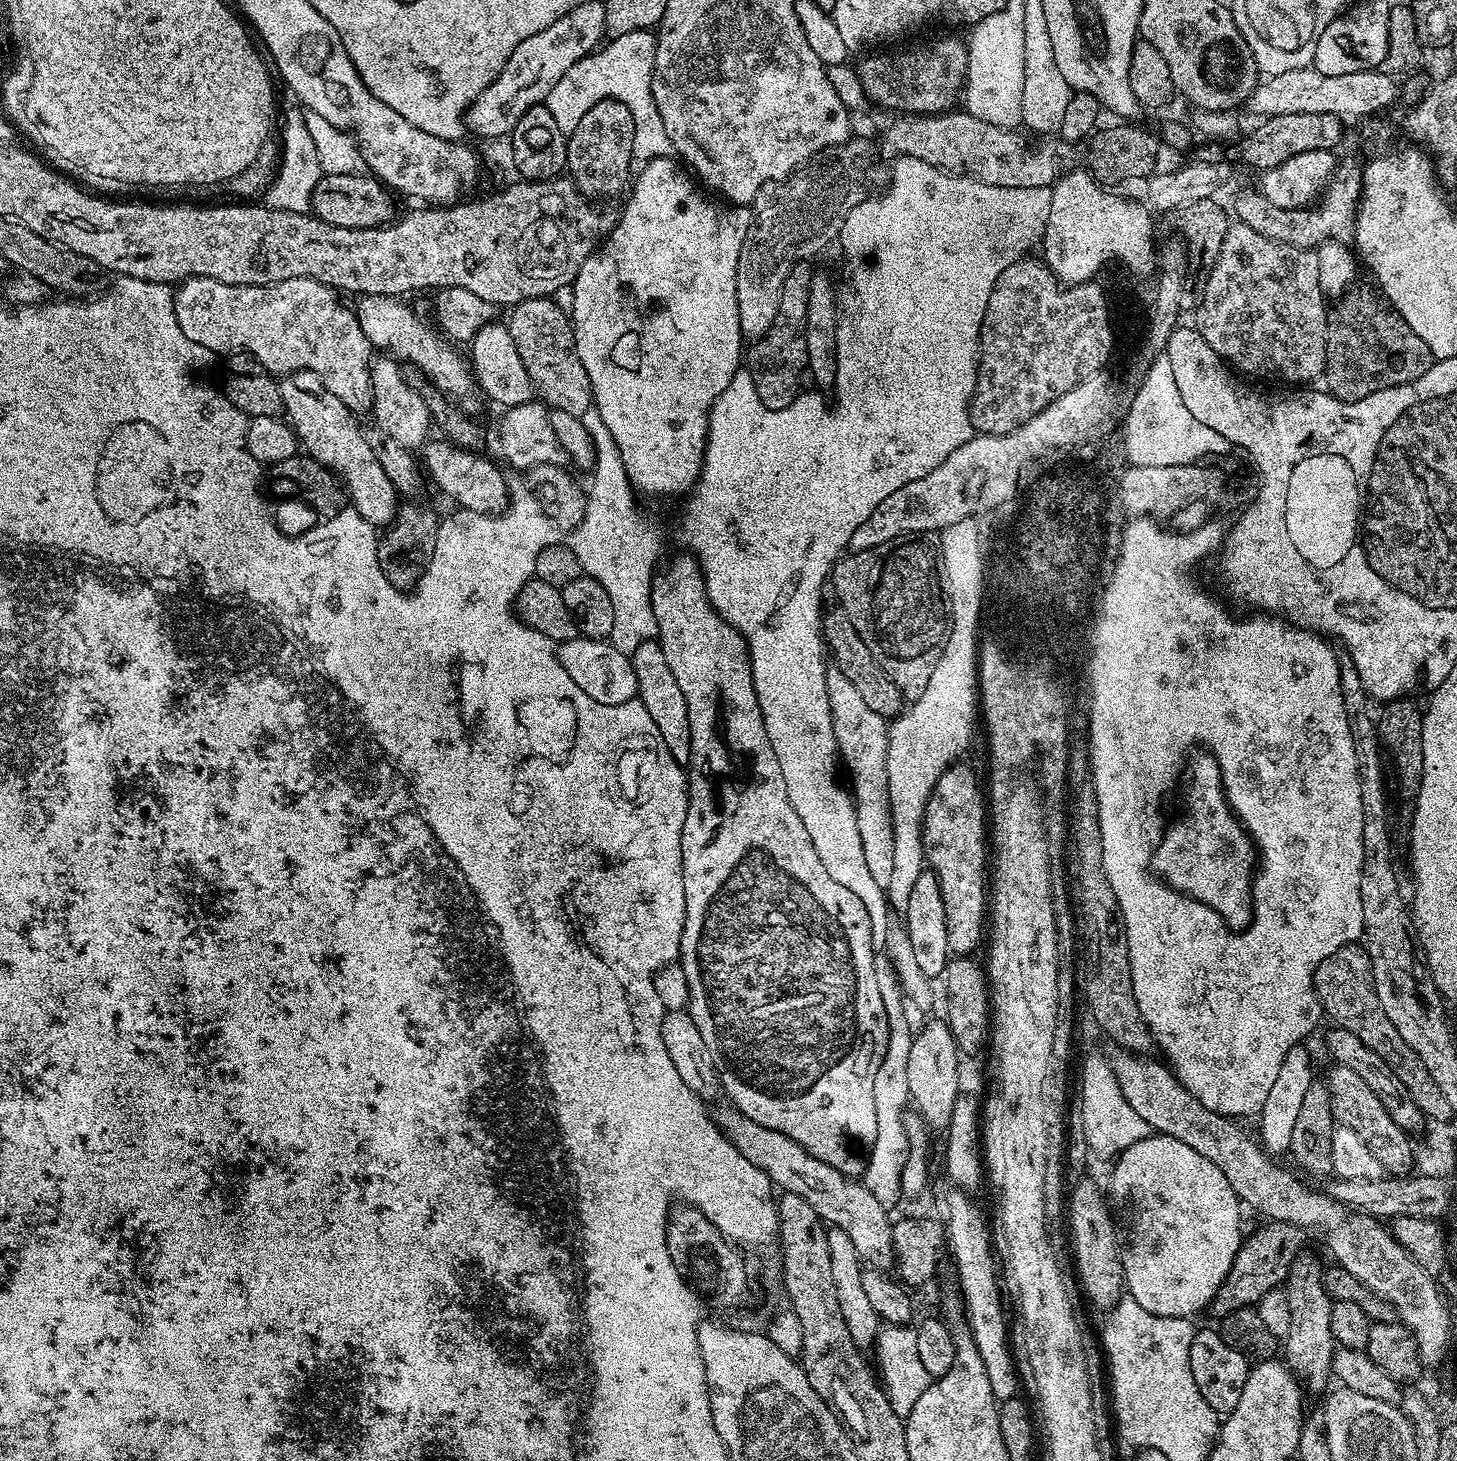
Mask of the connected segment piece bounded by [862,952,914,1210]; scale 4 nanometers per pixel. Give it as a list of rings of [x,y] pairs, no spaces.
[[[886,952],[876,954],[874,974],[877,975],[878,990],[881,991],[883,1006],[887,1014],[888,1044],[886,1058],[882,1058],[882,1066],[878,1066],[878,1075],[874,1077],[874,1114],[878,1118],[878,1130],[866,1157],[862,1183],[866,1190],[874,1194],[879,1205],[892,1210],[895,1204],[902,1200],[902,1168],[910,1152],[903,1117],[910,1102],[906,1086],[906,1061],[910,1059],[910,1046],[914,1033],[906,1021],[904,1006],[906,997],[893,963]]]

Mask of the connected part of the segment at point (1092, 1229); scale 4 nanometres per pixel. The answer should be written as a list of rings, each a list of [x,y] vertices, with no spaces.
[[[1084,1176],[1076,1185],[1071,1185],[1066,1196],[1066,1228],[1070,1233],[1070,1256],[1083,1295],[1092,1304],[1103,1310],[1111,1309],[1125,1295],[1124,1258],[1121,1241],[1116,1241],[1116,1224],[1112,1221],[1109,1201],[1100,1193],[1100,1188]]]

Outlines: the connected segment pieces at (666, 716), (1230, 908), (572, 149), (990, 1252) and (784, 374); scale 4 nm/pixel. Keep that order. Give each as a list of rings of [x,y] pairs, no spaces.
[[[655,639],[647,640],[638,646],[630,659],[638,678],[638,698],[646,706],[650,718],[654,718],[654,726],[658,726],[658,734],[662,734],[666,750],[670,750],[681,766],[687,765],[690,758],[690,718],[686,710],[686,694],[682,694],[678,682],[674,682],[674,670],[670,670],[670,662],[666,662],[662,646]]]
[[[1211,754],[1203,755],[1196,761],[1193,759],[1190,764],[1192,789],[1188,792],[1188,813],[1184,820],[1177,824],[1169,823],[1165,827],[1164,835],[1159,837],[1156,851],[1152,853],[1151,871],[1171,888],[1177,888],[1187,896],[1210,906],[1210,910],[1224,919],[1228,928],[1239,930],[1252,921],[1252,882],[1258,867],[1258,849],[1248,835],[1247,828],[1240,823],[1232,807],[1228,805],[1216,757]]]
[[[604,99],[586,112],[577,129],[569,133],[567,171],[569,177],[589,198],[616,196],[627,187],[628,170],[634,161],[634,116],[621,100]]]
[[[952,1190],[952,1193],[949,1194],[948,1197],[945,1198],[944,1204],[948,1207],[948,1224],[946,1223],[946,1244],[947,1247],[950,1249],[952,1248],[952,1256],[956,1259],[956,1276],[960,1279],[960,1292],[959,1295],[962,1297],[962,1316],[963,1319],[966,1321],[968,1328],[972,1331],[972,1337],[974,1338],[974,1346],[978,1346],[978,1354],[982,1358],[982,1362],[986,1368],[986,1378],[990,1378],[990,1390],[996,1395],[997,1401],[1001,1400],[1009,1400],[1011,1396],[1017,1395],[1018,1389],[1016,1389],[1016,1368],[1012,1365],[1012,1352],[1008,1349],[1008,1324],[1004,1321],[1004,1308],[1000,1305],[1000,1292],[1002,1296],[1002,1284],[1001,1281],[998,1279],[998,1272],[996,1276],[996,1264],[998,1268],[998,1260],[997,1257],[994,1255],[994,1249],[992,1247],[992,1241],[990,1239],[990,1224],[989,1221],[986,1219],[986,1216],[983,1216],[980,1213],[980,1208],[978,1205],[975,1204],[974,1201],[971,1200],[969,1193],[964,1190]]]
[[[797,266],[793,268],[784,283],[782,292],[782,302],[780,303],[780,313],[776,315],[776,321],[772,323],[772,329],[768,331],[768,335],[764,336],[758,342],[751,345],[752,349],[747,349],[746,364],[752,373],[752,381],[754,382],[754,390],[756,397],[762,401],[767,408],[785,408],[796,401],[797,396],[802,391],[800,379],[806,376],[808,367],[808,356],[806,338],[804,337],[804,327],[807,322],[807,302],[809,288],[809,273],[804,273],[803,267]]]

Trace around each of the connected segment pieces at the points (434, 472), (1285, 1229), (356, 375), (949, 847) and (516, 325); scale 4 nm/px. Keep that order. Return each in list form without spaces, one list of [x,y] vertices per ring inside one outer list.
[[[429,439],[422,449],[422,468],[428,476],[461,509],[469,512],[499,514],[508,506],[508,484],[504,476],[476,450],[457,448],[447,439]]]
[[[1268,1220],[1253,1236],[1245,1235],[1222,1286],[1218,1286],[1210,1303],[1210,1311],[1216,1318],[1239,1308],[1251,1308],[1259,1304],[1266,1294],[1277,1291],[1287,1280],[1294,1258],[1305,1247],[1304,1236],[1305,1229],[1281,1220]]]
[[[193,276],[191,280],[183,281],[175,289],[174,314],[178,318],[178,326],[182,326],[182,334],[186,334],[186,338],[190,338],[190,342],[198,342],[198,346],[206,346],[206,350],[210,350],[214,354],[220,354],[220,352],[224,352],[223,354],[248,352],[254,358],[258,358],[258,362],[262,362],[262,366],[266,366],[268,372],[280,378],[287,376],[290,372],[313,372],[318,374],[322,378],[326,390],[330,390],[330,394],[337,396],[350,411],[354,414],[361,414],[360,412],[368,414],[372,411],[370,370],[374,359],[374,349],[366,334],[362,332],[362,326],[358,322],[355,311],[349,305],[347,308],[340,300],[343,300],[341,293],[337,292],[336,289],[310,278],[286,278],[282,282],[274,282],[273,284],[227,284],[226,282],[218,282],[214,278]]]
[[[957,762],[944,772],[942,781],[942,792],[944,788],[944,848],[929,847],[926,852],[926,860],[930,865],[931,871],[936,873],[938,886],[942,890],[942,902],[946,906],[946,934],[948,935],[948,946],[956,954],[972,954],[975,948],[982,944],[982,937],[986,932],[986,861],[989,859],[990,852],[986,847],[986,796],[982,791],[980,793],[980,780],[976,777],[976,772],[965,762]]]
[[[547,296],[523,300],[509,312],[512,313],[506,317],[506,323],[510,330],[510,338],[514,338],[514,346],[518,346],[518,358],[522,358],[522,366],[526,366],[526,374],[530,374],[530,382],[535,395],[549,409],[566,410],[566,414],[581,417],[584,411],[593,407],[594,401],[590,377],[586,375],[586,366],[582,366],[582,358],[578,358],[569,313],[559,309],[555,302]]]

